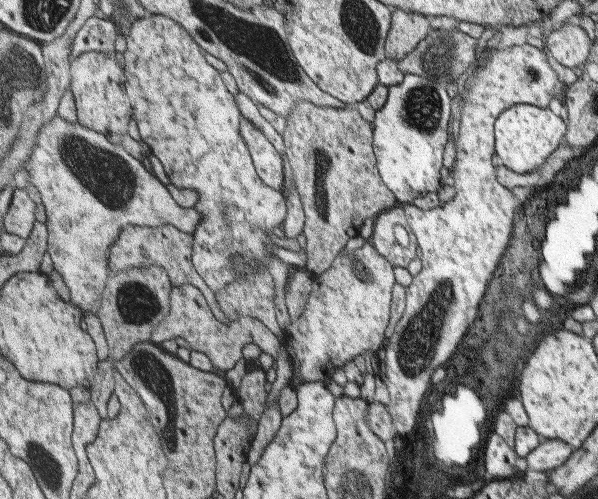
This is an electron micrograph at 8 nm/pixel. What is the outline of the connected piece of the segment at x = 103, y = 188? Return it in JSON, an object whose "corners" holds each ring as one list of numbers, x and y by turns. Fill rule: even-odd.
{"corners":[[56,115,48,125,40,129,38,145,34,147,30,159,23,167,30,172,30,181,37,188,45,207,45,225,48,227,48,251,53,270,62,274,70,291,70,301,84,312,98,315,102,311,102,293,110,287,110,254,122,230,127,225,163,227,174,225,182,232,194,233,200,223,200,212,193,207,182,207,172,197,168,187,138,159,135,159,120,146,112,143,107,136,80,123,66,122]]}

